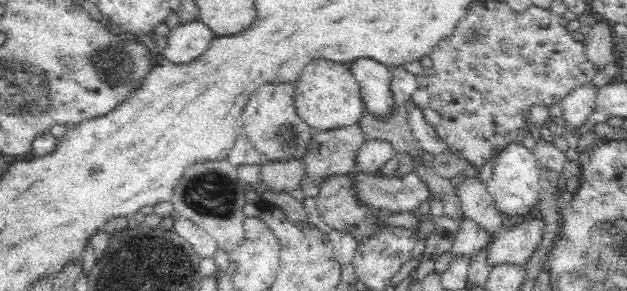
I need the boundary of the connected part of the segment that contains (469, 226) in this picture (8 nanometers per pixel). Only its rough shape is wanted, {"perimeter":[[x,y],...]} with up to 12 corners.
{"perimeter":[[470,219],[459,221],[459,235],[449,251],[472,258],[493,237]]}

